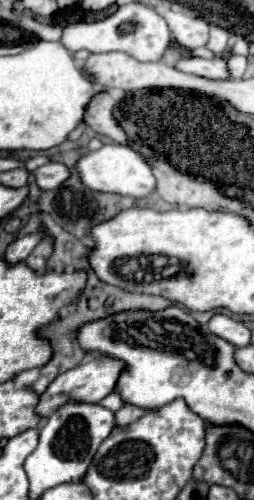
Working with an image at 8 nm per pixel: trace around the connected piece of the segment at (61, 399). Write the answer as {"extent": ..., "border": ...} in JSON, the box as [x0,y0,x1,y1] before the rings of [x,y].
{"extent":[36,352,126,418],"border":[[[94,352],[84,357],[84,362],[64,374],[60,374],[50,386],[48,390],[40,396],[40,404],[36,408],[36,412],[44,418],[48,418],[56,408],[60,408],[62,404],[70,402],[70,400],[78,400],[78,402],[100,402],[102,398],[106,398],[108,394],[112,394],[116,390],[118,378],[120,374],[126,370],[126,364],[122,360],[114,360],[108,358],[102,353]]]}

